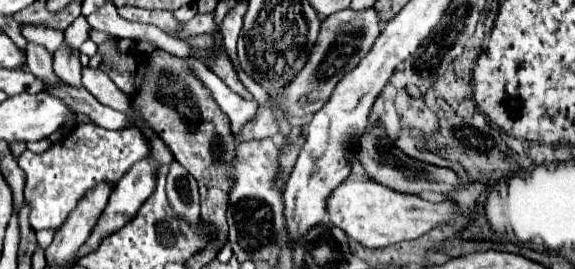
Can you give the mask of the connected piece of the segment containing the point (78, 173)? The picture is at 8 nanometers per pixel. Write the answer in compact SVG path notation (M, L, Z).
M94 123L78 125L76 131L64 141L54 143L46 153L36 155L32 151L24 151L18 157L18 165L26 173L24 199L32 201L30 225L34 231L44 229L60 229L62 217L76 207L76 203L84 197L84 193L100 181L118 183L124 173L140 159L148 157L150 147L142 131L138 129L120 129L108 131L100 129Z

